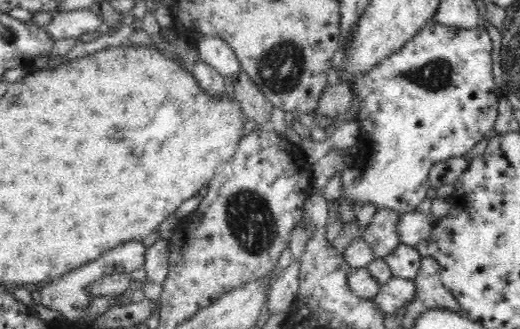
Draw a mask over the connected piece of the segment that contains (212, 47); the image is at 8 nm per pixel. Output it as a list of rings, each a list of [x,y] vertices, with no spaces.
[[[203,36],[197,43],[199,57],[205,65],[211,65],[221,77],[235,77],[240,72],[240,62],[234,50],[216,36]]]

